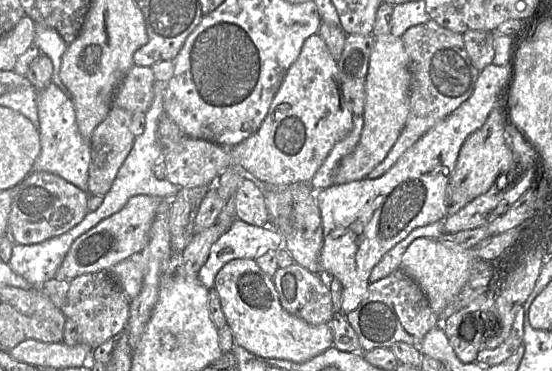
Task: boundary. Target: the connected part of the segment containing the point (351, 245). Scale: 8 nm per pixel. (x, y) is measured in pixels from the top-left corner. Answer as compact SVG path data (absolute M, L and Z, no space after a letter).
M491 63L486 66L479 73L472 95L404 152L393 167L381 177L332 185L316 192L316 203L320 210L323 228L323 246L319 262L322 273L337 278L342 284L341 311L343 314L352 312L364 299L368 292L371 271L386 252L406 238L415 228L443 221L447 217L445 193L460 149L466 138L483 126L492 109L498 105L497 94L507 74L507 65L497 66Z

